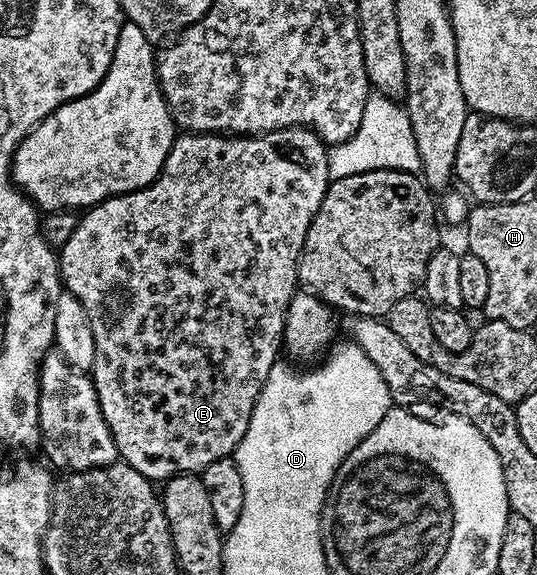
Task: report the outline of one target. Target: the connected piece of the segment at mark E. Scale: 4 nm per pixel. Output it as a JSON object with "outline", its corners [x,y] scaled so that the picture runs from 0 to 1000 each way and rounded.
{"outline":[[[555,221],[549,224],[507,224],[501,231],[484,235],[406,235],[400,231],[356,231],[339,230],[324,237],[322,254],[311,270],[311,277],[300,292],[300,306],[289,310],[279,322],[266,329],[253,329],[250,336],[225,336],[218,343],[201,343],[196,350],[186,350],[182,357],[160,362],[149,372],[140,402],[132,407],[132,416],[117,423],[110,435],[106,464],[114,477],[114,494],[119,508],[140,513],[162,544],[162,555],[169,565],[169,583],[177,590],[177,624],[169,643],[169,657],[177,680],[182,683],[182,701],[188,710],[192,729],[197,730],[199,743],[212,760],[218,791],[233,807],[251,812],[259,826],[266,826],[276,837],[287,840],[305,840],[317,830],[331,830],[335,823],[356,823],[372,826],[374,821],[391,809],[400,805],[400,798],[417,795],[434,795],[439,790],[445,770],[453,757],[460,757],[460,736],[467,736],[467,715],[475,715],[475,701],[482,694],[482,680],[493,670],[497,652],[505,638],[518,633],[521,616],[527,607],[527,588],[531,584],[531,550],[538,539],[538,529],[546,511],[555,508],[557,490],[553,487],[553,459],[557,443],[564,437],[564,423],[572,416],[572,402],[579,395],[579,381],[587,381],[587,367],[594,367],[594,353],[601,353],[601,339],[613,330],[613,259],[603,245],[590,237],[579,224]]]}

